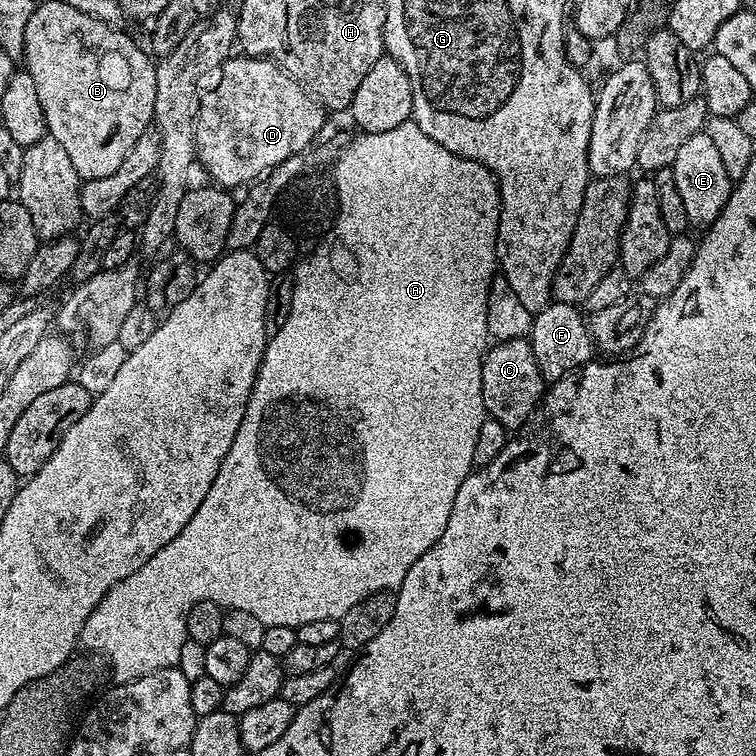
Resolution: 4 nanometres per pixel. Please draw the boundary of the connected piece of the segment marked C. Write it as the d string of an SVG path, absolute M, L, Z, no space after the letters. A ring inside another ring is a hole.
M527 339L502 340L493 343L484 354L482 362L482 402L491 419L502 422L509 430L523 428L540 404L546 391L546 381L534 362L532 345Z

